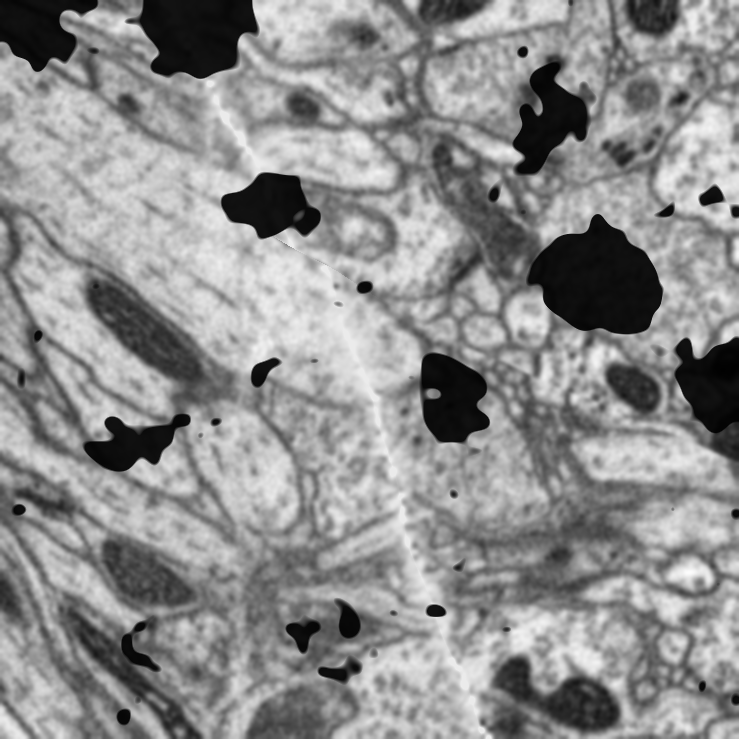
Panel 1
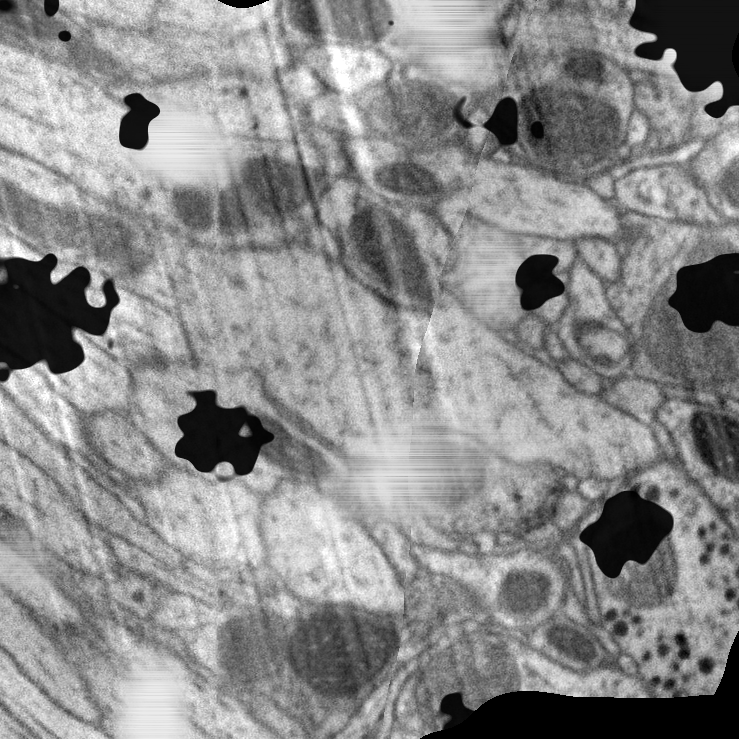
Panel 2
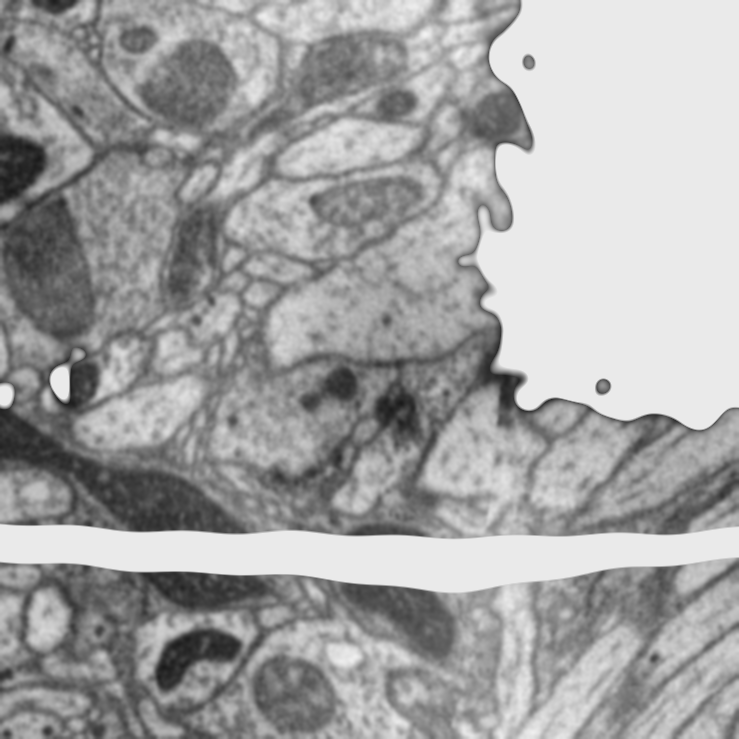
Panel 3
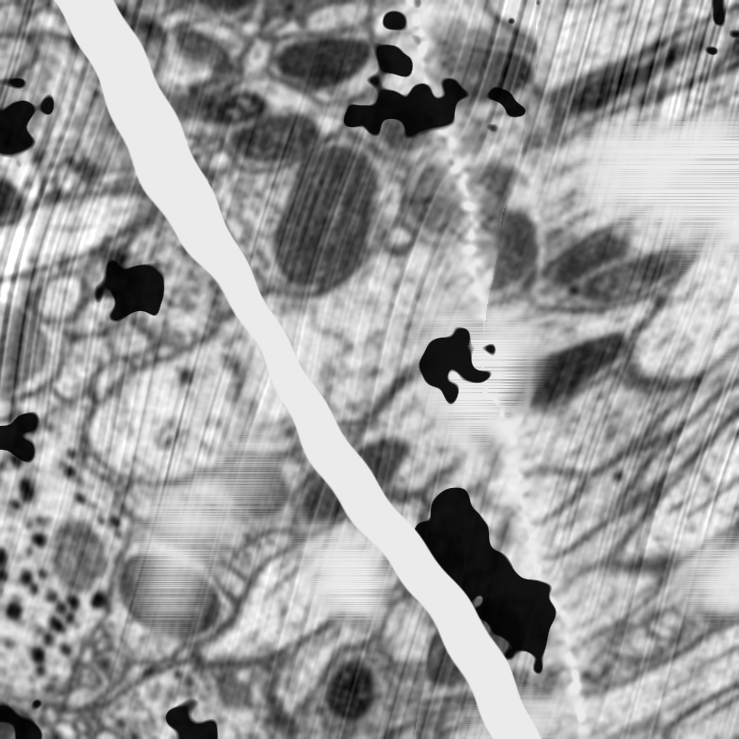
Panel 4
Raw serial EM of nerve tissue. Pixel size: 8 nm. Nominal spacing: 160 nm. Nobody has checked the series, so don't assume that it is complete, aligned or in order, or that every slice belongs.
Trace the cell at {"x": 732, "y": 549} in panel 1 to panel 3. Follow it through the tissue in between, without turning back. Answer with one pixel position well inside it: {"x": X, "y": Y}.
{"x": 25, "y": 575}

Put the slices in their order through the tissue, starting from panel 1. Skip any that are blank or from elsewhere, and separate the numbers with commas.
1, 3, 2, 4

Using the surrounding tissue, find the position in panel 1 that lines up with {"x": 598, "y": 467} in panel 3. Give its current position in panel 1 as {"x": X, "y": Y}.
{"x": 156, "y": 482}

